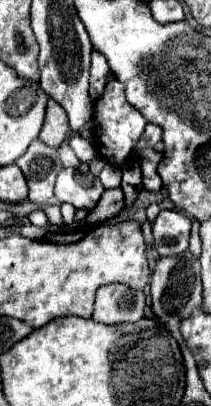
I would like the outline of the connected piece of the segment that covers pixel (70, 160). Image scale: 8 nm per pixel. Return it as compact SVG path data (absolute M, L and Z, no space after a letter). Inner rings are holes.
M69 129L67 132L66 140L58 148L58 156L64 167L75 167L76 169L81 162L67 143L68 138L72 134L73 132L71 129Z

